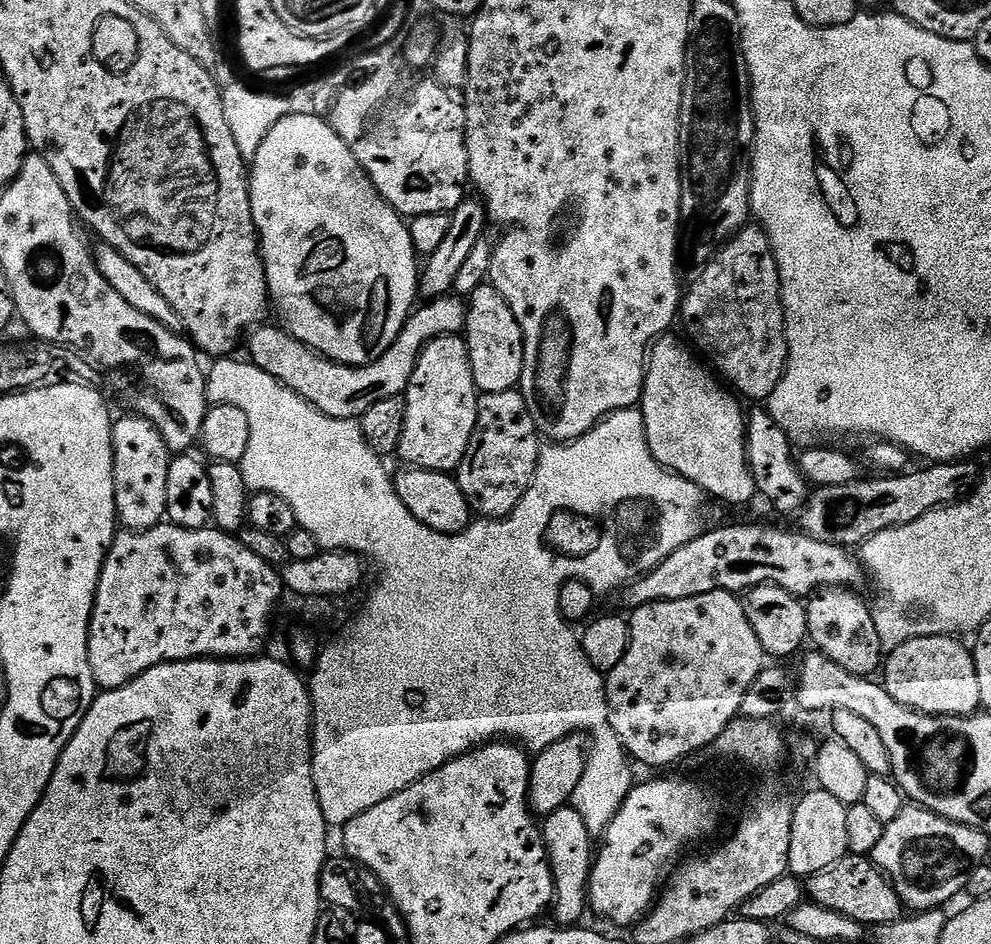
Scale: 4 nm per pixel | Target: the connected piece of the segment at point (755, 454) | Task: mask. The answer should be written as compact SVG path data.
M756 406L746 416L746 454L750 474L754 476L757 493L765 496L780 512L799 513L810 495L810 485L800 469L797 457L792 456L793 441L787 432L774 422L774 418L763 407Z

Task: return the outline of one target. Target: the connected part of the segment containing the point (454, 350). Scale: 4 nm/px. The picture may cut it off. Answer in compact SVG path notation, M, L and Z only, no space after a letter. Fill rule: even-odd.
M443 336L424 347L402 399L406 422L398 456L413 468L455 473L466 446L470 446L478 418L478 393L468 361L468 346L460 336Z

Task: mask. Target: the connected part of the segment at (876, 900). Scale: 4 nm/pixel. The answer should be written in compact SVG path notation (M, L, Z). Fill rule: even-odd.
M849 854L834 862L834 866L828 866L826 870L807 877L806 896L811 903L849 916L850 919L857 920L865 926L896 924L906 912L894 886L880 871L880 867L867 856Z

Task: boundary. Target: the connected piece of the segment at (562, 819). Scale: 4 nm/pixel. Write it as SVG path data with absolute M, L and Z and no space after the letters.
M574 807L559 808L554 814L543 817L542 835L544 845L548 848L548 864L552 867L552 876L556 880L556 899L554 901L554 913L556 912L555 923L560 926L576 926L581 923L584 916L584 908L589 907L588 903L588 879L592 877L592 862L594 859L594 837L590 830L586 830L586 822L582 814Z

